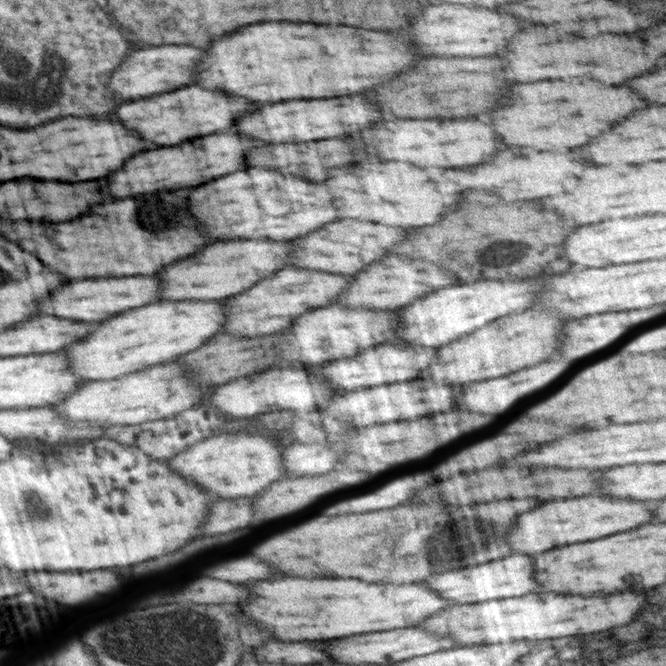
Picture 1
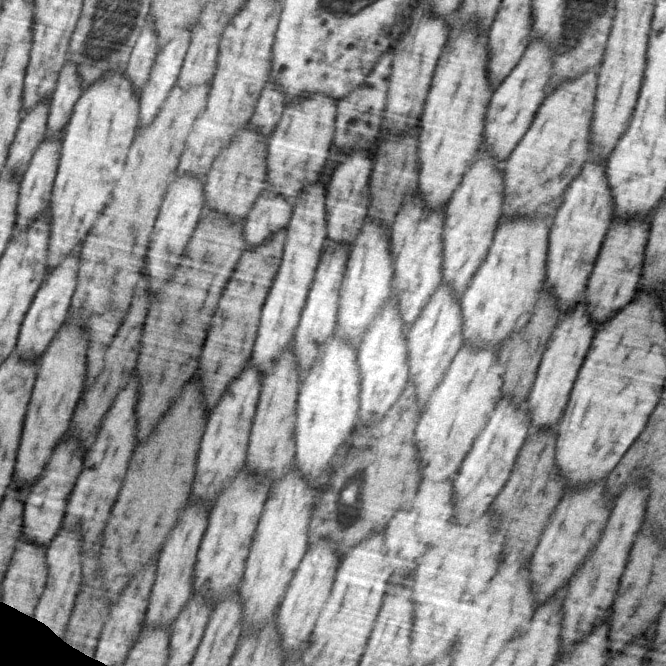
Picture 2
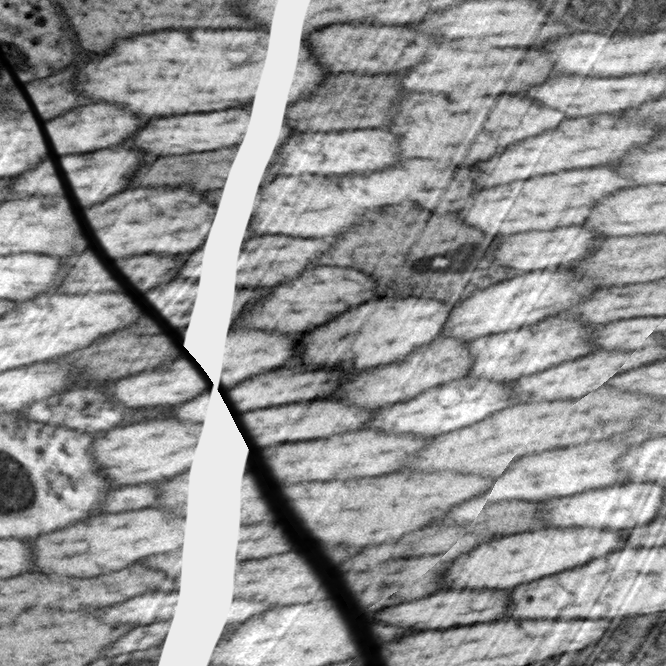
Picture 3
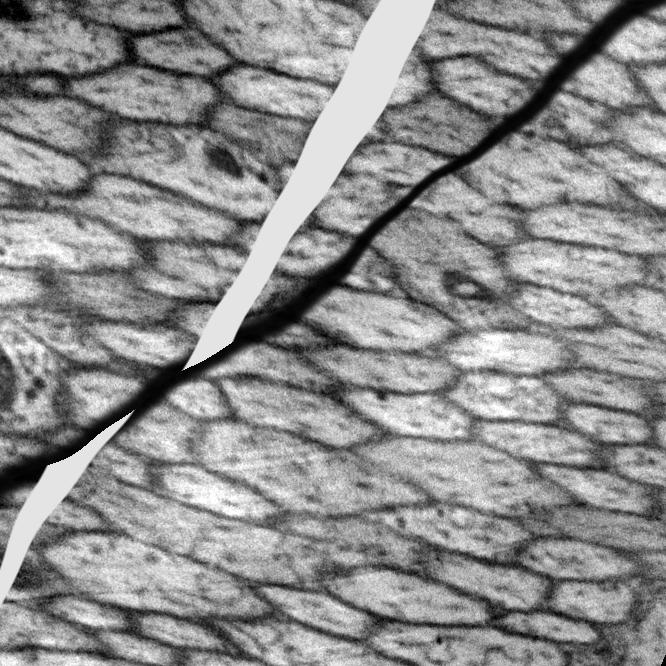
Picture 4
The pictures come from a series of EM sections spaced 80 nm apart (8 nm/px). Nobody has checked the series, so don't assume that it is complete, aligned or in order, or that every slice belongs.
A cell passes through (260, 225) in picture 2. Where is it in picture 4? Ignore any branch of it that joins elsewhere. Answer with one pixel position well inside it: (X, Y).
(202, 400)

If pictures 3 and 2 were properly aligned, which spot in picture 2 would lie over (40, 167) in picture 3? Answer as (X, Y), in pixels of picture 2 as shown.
(611, 165)

